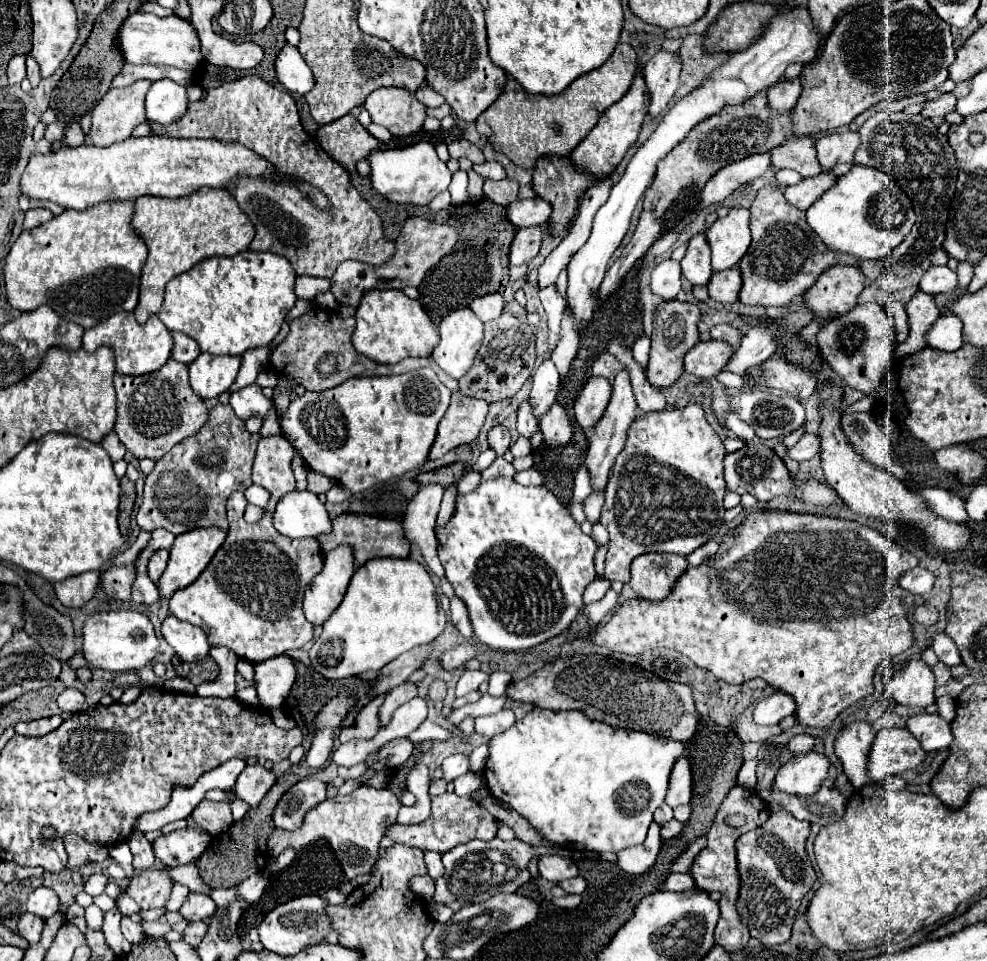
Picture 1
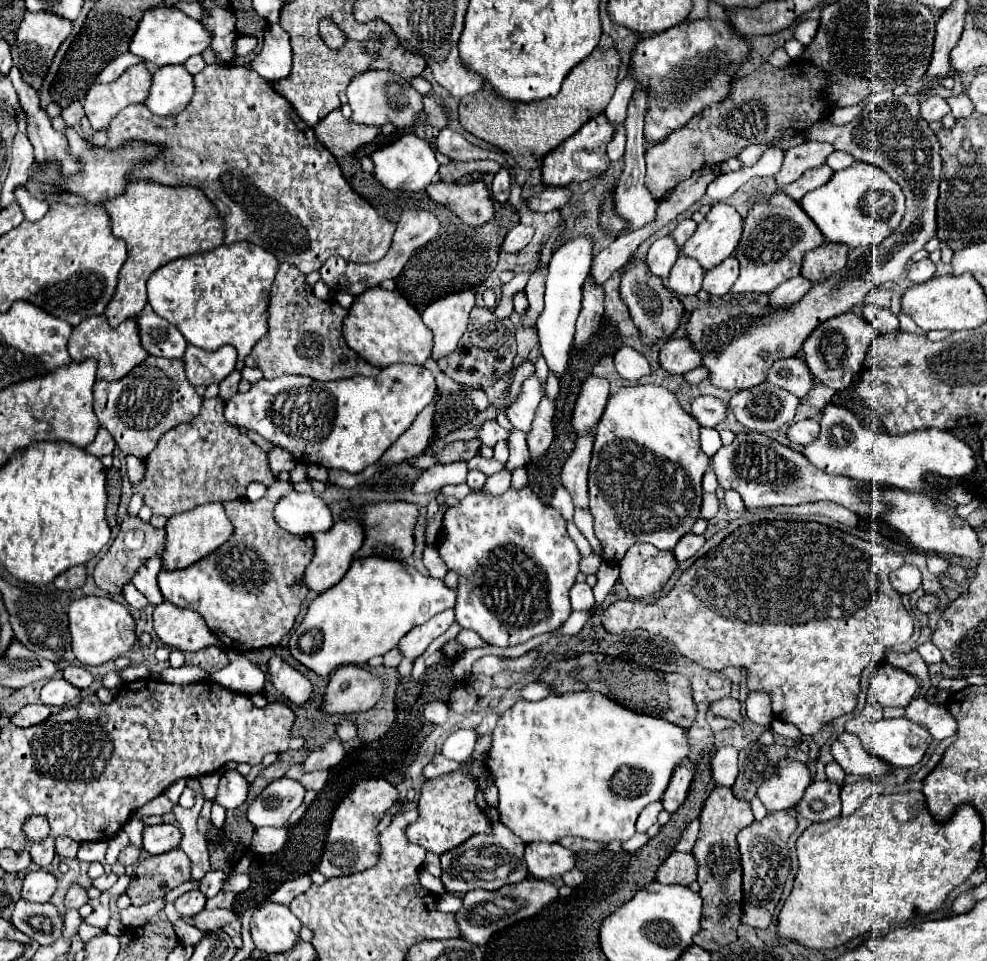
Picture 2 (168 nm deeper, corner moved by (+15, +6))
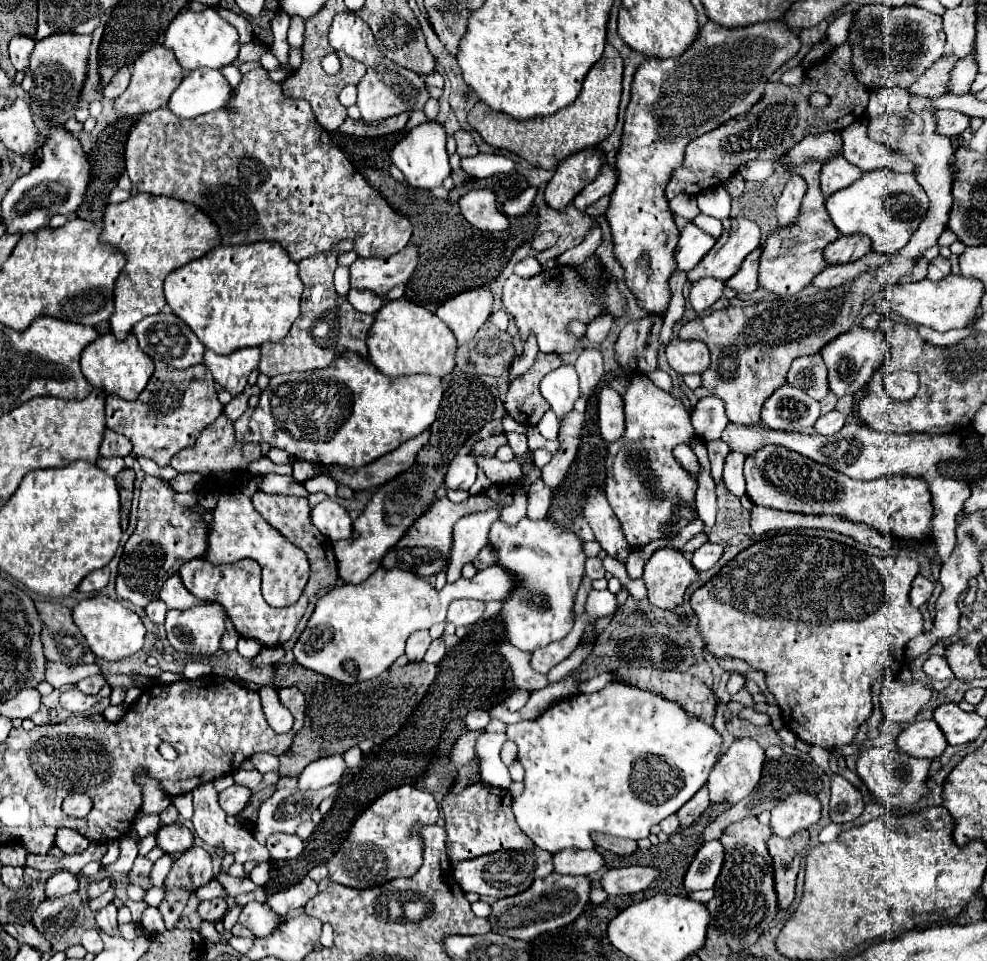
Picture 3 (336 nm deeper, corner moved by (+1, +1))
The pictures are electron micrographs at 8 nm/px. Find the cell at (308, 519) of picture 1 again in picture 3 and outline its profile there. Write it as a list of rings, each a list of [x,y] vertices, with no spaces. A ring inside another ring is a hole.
[[[328,499],[318,503],[312,509],[312,523],[320,529],[320,533],[332,541],[338,539],[350,539],[352,537],[352,519],[346,513],[346,509],[342,505],[338,505],[336,501]]]

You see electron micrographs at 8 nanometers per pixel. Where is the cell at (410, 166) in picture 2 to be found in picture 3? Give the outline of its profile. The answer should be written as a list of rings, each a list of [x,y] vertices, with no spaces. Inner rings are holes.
[[[436,121],[412,127],[390,151],[390,161],[406,175],[408,183],[414,187],[432,189],[442,185],[442,181],[450,175],[448,153],[446,153],[446,129]]]

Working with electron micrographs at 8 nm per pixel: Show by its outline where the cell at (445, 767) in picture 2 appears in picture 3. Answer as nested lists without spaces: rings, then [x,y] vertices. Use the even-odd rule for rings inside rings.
[[[484,729],[482,731],[468,731],[466,735],[462,735],[458,741],[456,741],[456,745],[454,745],[454,749],[452,749],[452,767],[456,769],[456,767],[460,767],[462,763],[470,763],[470,759],[474,757],[474,753],[476,753],[476,741],[478,741],[478,737],[484,733]]]

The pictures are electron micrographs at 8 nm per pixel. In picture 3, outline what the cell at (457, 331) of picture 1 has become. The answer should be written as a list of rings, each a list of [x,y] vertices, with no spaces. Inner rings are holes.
[[[486,287],[462,291],[442,303],[436,315],[452,329],[458,345],[468,343],[492,313],[492,293]]]

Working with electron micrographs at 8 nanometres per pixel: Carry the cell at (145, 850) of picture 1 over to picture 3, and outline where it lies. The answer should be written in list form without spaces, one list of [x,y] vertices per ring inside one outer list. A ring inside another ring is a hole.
[[[136,857],[134,865],[132,865],[132,873],[136,873],[136,875],[150,875],[152,865],[154,865],[154,863],[152,863],[150,859],[146,859],[146,857]]]

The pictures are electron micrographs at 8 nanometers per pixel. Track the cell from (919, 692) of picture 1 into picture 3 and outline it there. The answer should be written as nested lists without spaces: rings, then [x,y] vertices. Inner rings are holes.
[[[888,681],[882,687],[882,713],[892,723],[910,723],[932,691],[920,681]]]

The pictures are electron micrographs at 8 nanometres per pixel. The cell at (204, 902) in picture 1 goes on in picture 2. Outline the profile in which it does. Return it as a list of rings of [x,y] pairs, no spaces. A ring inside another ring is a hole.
[[[200,890],[186,892],[186,894],[178,896],[176,902],[174,902],[176,912],[178,912],[180,916],[196,916],[198,912],[204,910],[204,904],[206,904],[206,896],[204,896]]]

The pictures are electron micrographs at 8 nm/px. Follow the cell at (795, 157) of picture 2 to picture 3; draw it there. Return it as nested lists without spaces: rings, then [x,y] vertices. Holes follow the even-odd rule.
[[[792,175],[792,179],[788,181],[784,193],[778,199],[776,205],[776,219],[778,219],[778,227],[790,227],[798,221],[800,215],[800,203],[802,197],[806,193],[806,183],[800,175]]]

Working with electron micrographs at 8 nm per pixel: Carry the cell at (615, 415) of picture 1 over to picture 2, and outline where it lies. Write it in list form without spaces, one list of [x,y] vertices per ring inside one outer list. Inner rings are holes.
[[[586,432],[578,438],[574,452],[566,460],[560,480],[568,488],[572,500],[580,508],[588,508],[588,464],[592,458],[594,432]]]

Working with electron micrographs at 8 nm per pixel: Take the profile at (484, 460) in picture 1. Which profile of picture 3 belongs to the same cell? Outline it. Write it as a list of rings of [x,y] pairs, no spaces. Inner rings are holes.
[[[460,455],[450,463],[450,471],[446,475],[444,485],[448,489],[464,489],[464,491],[468,491],[476,481],[476,471],[478,471],[478,467],[476,467],[474,459],[470,459],[468,455]]]

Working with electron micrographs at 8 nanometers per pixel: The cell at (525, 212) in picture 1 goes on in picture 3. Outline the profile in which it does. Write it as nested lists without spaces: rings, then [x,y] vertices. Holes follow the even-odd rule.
[[[602,165],[600,173],[596,175],[596,179],[582,189],[582,193],[574,199],[574,207],[578,211],[586,211],[586,207],[590,207],[592,203],[596,203],[602,195],[610,195],[616,187],[616,181],[618,181],[618,175],[614,171],[612,165]]]

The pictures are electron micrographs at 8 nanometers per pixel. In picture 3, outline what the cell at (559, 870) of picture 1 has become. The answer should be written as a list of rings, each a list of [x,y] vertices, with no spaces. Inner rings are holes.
[[[566,849],[554,853],[554,871],[566,875],[592,875],[604,865],[602,855],[596,849],[578,851]]]

